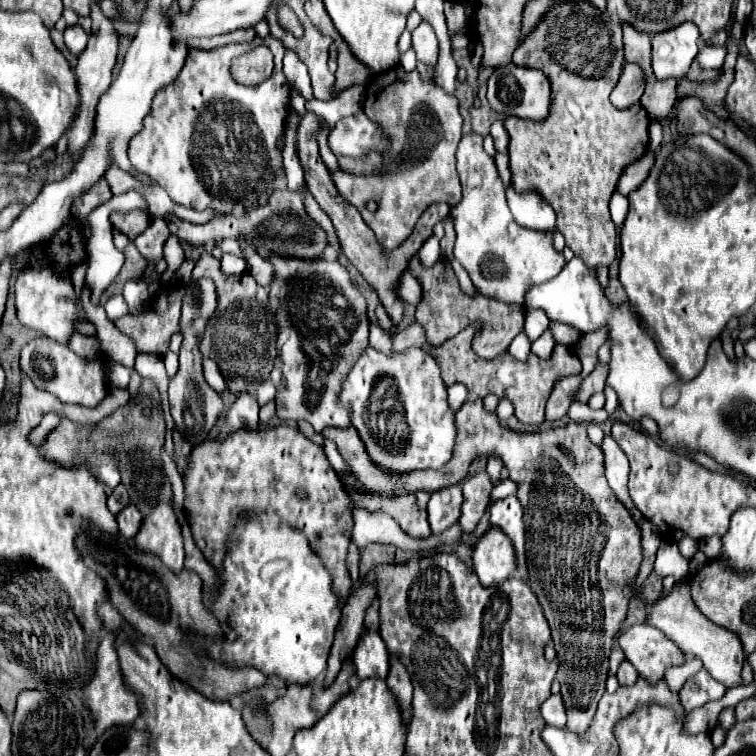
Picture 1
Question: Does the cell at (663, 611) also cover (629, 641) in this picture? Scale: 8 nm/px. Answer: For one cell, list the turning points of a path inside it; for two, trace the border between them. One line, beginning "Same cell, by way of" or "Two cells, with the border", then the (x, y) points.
Two cells, with the border (647, 623), (661, 630), (687, 657)

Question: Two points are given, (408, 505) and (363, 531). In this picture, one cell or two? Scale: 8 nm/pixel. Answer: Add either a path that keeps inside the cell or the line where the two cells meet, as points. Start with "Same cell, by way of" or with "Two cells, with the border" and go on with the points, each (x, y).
Two cells, with the border (352, 504), (365, 508), (370, 512), (390, 515), (398, 522), (400, 528), (412, 538)

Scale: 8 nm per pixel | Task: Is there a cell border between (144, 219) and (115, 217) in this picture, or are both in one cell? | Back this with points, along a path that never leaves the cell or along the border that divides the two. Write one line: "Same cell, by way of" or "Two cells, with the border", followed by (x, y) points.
Same cell, by way of (125, 225)

